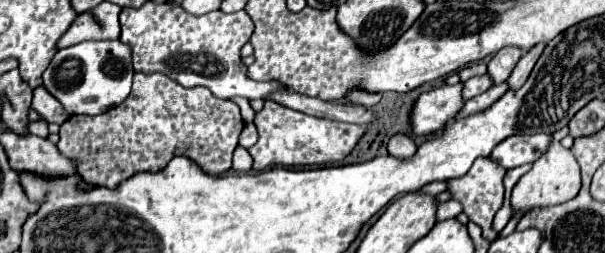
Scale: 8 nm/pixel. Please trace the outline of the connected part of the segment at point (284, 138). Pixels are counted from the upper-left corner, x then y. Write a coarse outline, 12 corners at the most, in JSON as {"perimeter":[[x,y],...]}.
{"perimeter":[[266,101],[254,171],[342,161],[364,133]]}

